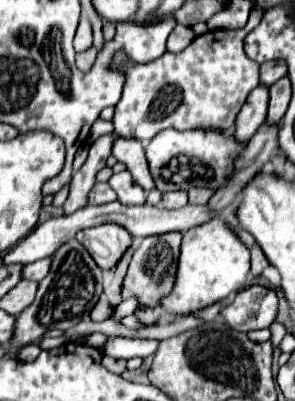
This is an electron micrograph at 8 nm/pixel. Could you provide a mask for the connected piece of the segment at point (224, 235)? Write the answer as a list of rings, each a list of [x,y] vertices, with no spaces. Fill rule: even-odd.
[[[215,217],[183,233],[175,291],[171,293],[171,297],[163,299],[159,311],[183,315],[183,313],[191,313],[207,305],[213,305],[221,299],[227,299],[231,293],[243,289],[247,275],[249,275],[247,245],[223,219]]]

